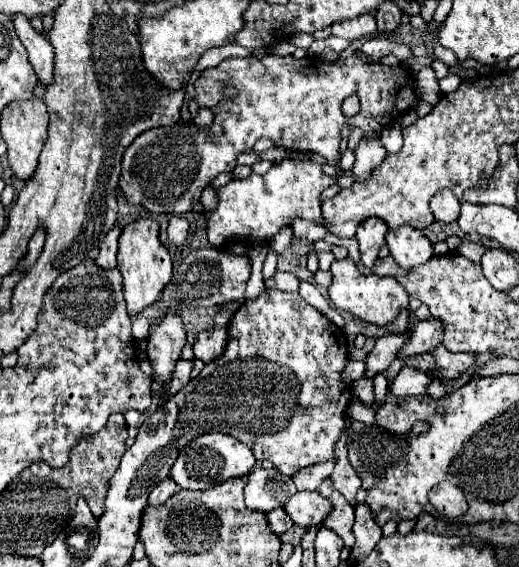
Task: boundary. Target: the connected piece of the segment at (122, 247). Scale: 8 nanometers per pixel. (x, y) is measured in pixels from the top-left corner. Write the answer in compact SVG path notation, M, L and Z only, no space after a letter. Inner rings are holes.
M139 218L131 222L127 228L123 228L123 234L119 238L119 254L117 254L117 268L123 274L123 294L127 302L129 316L135 316L143 308L147 308L151 302L159 298L159 292L165 288L165 284L173 276L173 262L159 240L159 222L153 218Z

